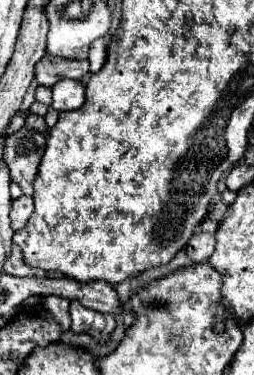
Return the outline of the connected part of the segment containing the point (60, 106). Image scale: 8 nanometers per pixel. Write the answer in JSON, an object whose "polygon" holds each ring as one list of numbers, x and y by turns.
{"polygon":[[63,78,53,86,53,108,57,112,77,110,85,104,85,84,81,80]]}

